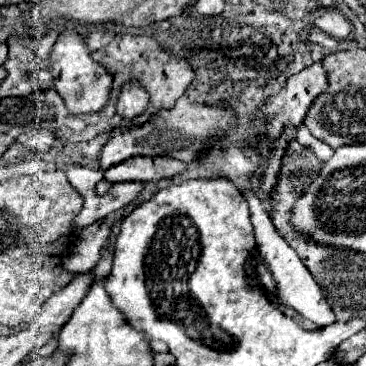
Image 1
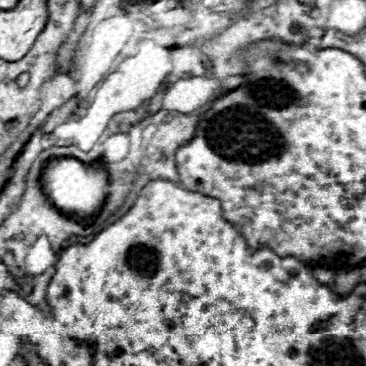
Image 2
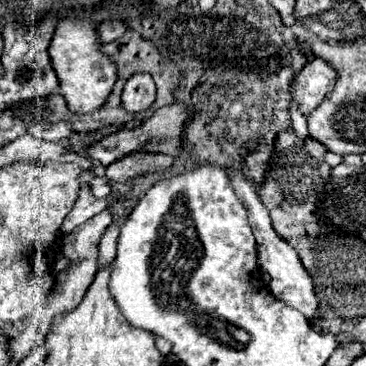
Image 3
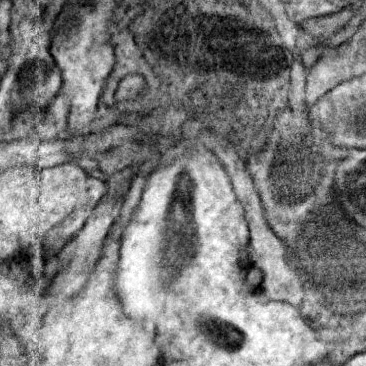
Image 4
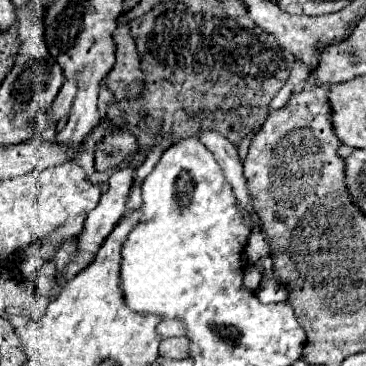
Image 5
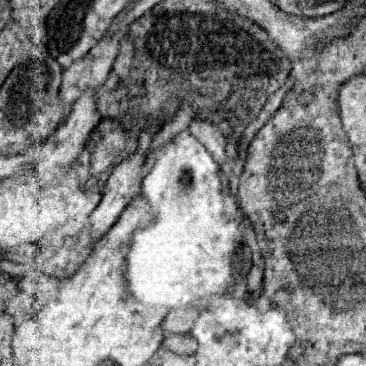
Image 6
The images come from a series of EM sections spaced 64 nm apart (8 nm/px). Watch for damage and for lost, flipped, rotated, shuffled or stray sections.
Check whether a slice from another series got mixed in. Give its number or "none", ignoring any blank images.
2

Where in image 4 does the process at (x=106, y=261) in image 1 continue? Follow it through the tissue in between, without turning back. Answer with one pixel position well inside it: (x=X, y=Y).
(x=132, y=200)

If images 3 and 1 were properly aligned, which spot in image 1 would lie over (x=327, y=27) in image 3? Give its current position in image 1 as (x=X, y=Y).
(x=328, y=30)

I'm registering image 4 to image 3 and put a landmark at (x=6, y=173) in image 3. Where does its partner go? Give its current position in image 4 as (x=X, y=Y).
(x=4, y=177)

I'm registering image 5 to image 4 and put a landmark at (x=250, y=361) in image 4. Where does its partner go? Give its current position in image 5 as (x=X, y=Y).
(x=250, y=361)

